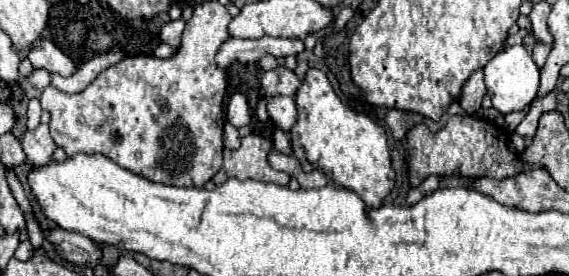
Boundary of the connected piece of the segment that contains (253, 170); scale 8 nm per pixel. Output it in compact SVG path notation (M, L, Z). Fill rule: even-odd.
M247 135L241 139L241 147L235 151L225 149L223 157L223 169L213 177L213 183L225 183L229 177L237 177L237 179L257 179L257 181L269 181L269 183L277 183L277 185L287 185L289 183L289 175L275 171L269 167L267 163L267 155L271 151L271 141L263 139L261 135Z

